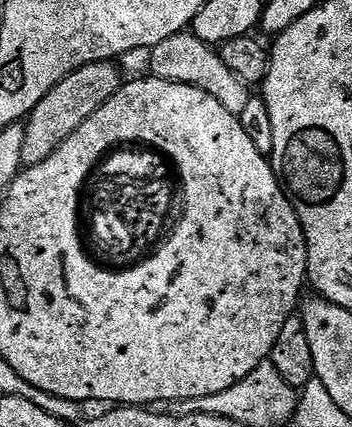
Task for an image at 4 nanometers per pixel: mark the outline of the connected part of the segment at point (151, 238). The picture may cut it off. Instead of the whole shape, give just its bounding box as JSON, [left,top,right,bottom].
[74,136,190,276]

